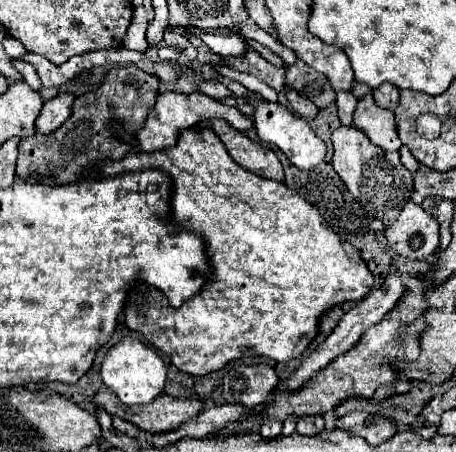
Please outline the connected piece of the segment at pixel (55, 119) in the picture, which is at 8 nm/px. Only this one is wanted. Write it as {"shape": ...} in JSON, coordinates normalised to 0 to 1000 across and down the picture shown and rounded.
{"shape":[[[127,206],[110,223],[101,223],[83,254],[83,268],[79,268],[79,294],[105,299],[105,294],[123,290],[149,263],[149,254],[158,246],[158,228],[162,228],[158,206]]]}

